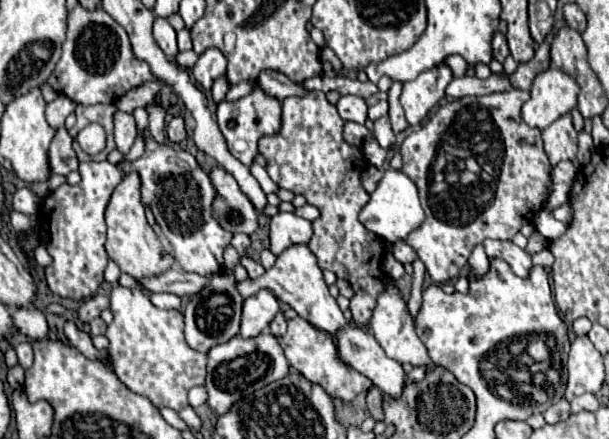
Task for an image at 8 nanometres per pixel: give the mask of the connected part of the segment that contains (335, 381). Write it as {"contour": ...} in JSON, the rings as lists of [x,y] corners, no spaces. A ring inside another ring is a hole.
{"contour":[[[294,317],[292,321],[288,321],[288,331],[286,331],[284,337],[278,339],[278,343],[284,349],[284,355],[286,355],[288,363],[300,375],[304,375],[310,383],[320,385],[330,397],[338,397],[342,401],[352,401],[358,393],[368,391],[372,387],[370,379],[366,379],[352,365],[348,365],[346,361],[342,361],[338,357],[338,351],[336,351],[336,345],[334,345],[330,333],[326,333],[322,329],[316,329],[312,323],[308,323],[302,317]],[[364,379],[366,379],[366,383],[364,383]]]}

